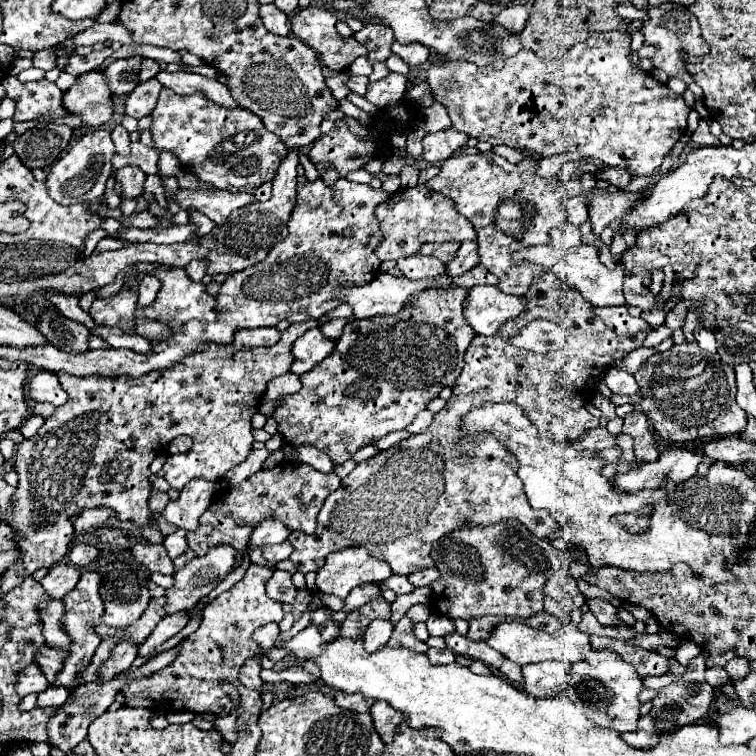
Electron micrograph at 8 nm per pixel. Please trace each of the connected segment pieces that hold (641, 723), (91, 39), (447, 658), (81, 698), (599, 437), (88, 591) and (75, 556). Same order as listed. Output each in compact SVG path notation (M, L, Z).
M642 715L638 719L636 731L622 733L622 739L632 747L648 747L648 745L656 745L656 735L654 733L656 733L656 729L652 725L652 719L648 715Z
M106 23L106 25L94 25L80 35L76 35L76 47L80 45L94 45L94 43L120 43L120 45L138 45L132 37L132 33L118 25L118 23Z
M428 649L426 655L434 665L448 665L456 661L456 655L450 649Z
M172 647L172 649L166 649L162 653L158 653L156 657L152 657L150 661L146 661L144 665L140 667L132 667L132 669L126 669L124 673L118 673L114 675L110 681L104 681L104 683L88 683L88 685L80 685L80 689L76 689L76 697L68 697L66 703L62 707L58 707L58 713L56 717L52 717L52 721L48 723L48 737L52 737L50 745L52 747L58 747L62 749L64 753L72 751L80 741L86 739L86 733L88 733L88 725L100 717L104 711L108 711L108 707L114 703L116 695L120 693L120 689L132 681L138 681L142 677L148 677L152 675L154 671L160 671L164 667L168 667L178 655L178 647Z
M596 427L596 429L590 429L582 439L574 441L576 449L594 449L594 451L600 451L604 447L614 447L618 441L618 435L612 435L606 427Z
M84 571L76 589L72 589L72 593L68 593L68 597L64 597L64 609L66 609L66 615L62 617L62 625L64 629L68 629L68 635L72 637L72 649L70 649L70 657L68 661L64 661L64 669L60 671L60 677L56 679L54 685L72 685L72 677L76 677L76 673L80 673L80 669L84 669L90 661L90 657L94 655L96 647L100 645L100 637L98 633L94 631L92 623L102 619L104 615L104 601L102 601L102 595L100 595L100 585L102 585L102 577L98 571Z
M76 543L68 553L72 565L76 565L78 569L86 569L96 559L96 555L98 555L98 549L90 543Z

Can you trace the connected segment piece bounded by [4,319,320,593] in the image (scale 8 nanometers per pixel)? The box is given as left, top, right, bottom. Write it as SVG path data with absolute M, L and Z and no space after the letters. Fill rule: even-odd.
M318 319L304 321L304 323L294 323L294 325L290 325L290 327L282 333L280 341L278 341L276 345L272 345L272 347L254 347L254 349L242 349L242 351L238 351L238 349L232 349L232 345L206 345L200 353L194 353L192 357L186 357L184 361L176 363L174 369L162 369L162 371L156 371L156 373L148 373L148 377L140 377L140 379L136 379L136 381L132 381L132 377L118 377L116 381L112 381L110 377L72 377L72 375L58 375L60 383L64 385L64 389L66 389L68 395L70 395L68 403L62 405L62 407L58 407L56 413L54 413L52 417L46 419L46 425L36 433L36 437L24 439L24 441L18 445L18 451L16 451L16 473L18 473L18 479L20 479L20 481L18 481L18 491L16 491L16 495L14 495L14 517L8 517L8 523L14 525L14 527L20 531L18 549L24 553L24 565L16 565L16 569L8 569L8 573L4 573L4 593L12 591L12 589L14 589L16 585L20 585L26 577L34 575L34 571L38 571L38 569L42 569L42 567L46 567L46 569L54 567L54 565L68 553L68 547L70 547L70 543L72 543L74 529L72 529L72 525L68 523L66 517L74 515L76 511L80 513L80 511L86 509L86 507L108 507L108 509L116 511L120 519L132 519L132 521L136 521L136 523L148 523L148 497L150 497L150 481L148 481L148 477L150 477L150 463L152 463L152 459L154 459L156 455L164 453L166 447L168 447L168 443L170 443L172 439L176 439L178 435L188 435L188 437L192 437L192 441L194 441L194 445L192 445L192 449L190 449L188 453L184 453L184 455L168 455L168 459L166 459L166 465L170 465L170 467L168 467L168 483L170 483L172 487L176 487L178 491L182 491L184 485L188 485L192 479L220 481L220 479L224 479L224 475L226 475L232 467L236 467L236 465L240 465L242 461L246 461L248 453L252 451L252 443L254 443L254 437L252 437L252 423L250 423L250 421L252 421L254 411L258 409L260 395L264 393L266 383L268 383L270 379L274 379L274 377L284 375L284 373L290 371L288 365L292 363L292 355L290 355L292 343L294 343L300 335L304 335L308 329L314 329L314 327L320 327L320 321L318 321Z

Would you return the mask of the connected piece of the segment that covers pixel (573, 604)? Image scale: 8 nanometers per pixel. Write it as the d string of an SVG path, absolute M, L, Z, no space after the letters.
M558 569L552 573L550 581L546 583L544 587L546 595L550 595L552 599L556 599L562 607L566 609L580 609L586 601L586 597L578 591L578 585L576 585L576 579L570 577L568 569Z

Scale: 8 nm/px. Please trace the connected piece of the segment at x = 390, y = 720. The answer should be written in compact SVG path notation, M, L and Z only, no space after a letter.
M376 701L372 707L370 707L370 715L374 719L374 727L380 735L380 739L388 745L394 737L394 731L398 727L398 723L404 719L404 713L392 709L388 703L384 701Z

